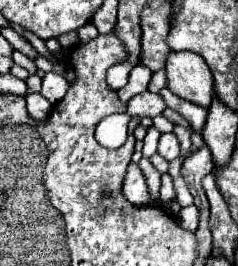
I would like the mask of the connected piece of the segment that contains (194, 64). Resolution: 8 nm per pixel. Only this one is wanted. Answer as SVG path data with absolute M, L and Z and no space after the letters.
M170 52L166 60L168 88L202 108L210 108L214 100L212 72L206 62L194 52Z

